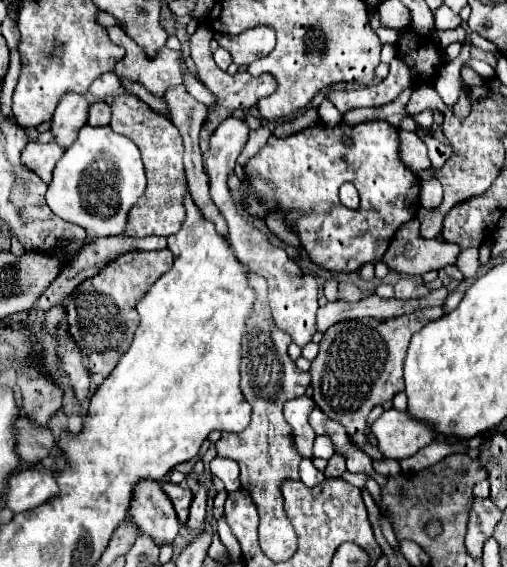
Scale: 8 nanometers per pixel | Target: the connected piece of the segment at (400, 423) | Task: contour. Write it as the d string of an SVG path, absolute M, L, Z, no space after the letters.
M396 408L386 410L372 424L372 434L378 440L380 454L392 460L408 458L436 438L430 426L410 418L408 412L400 412Z

